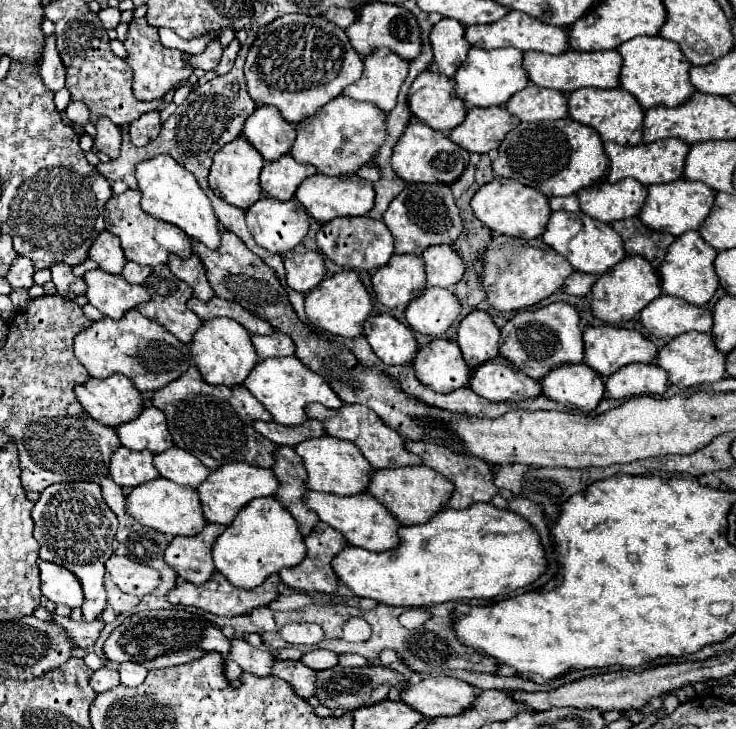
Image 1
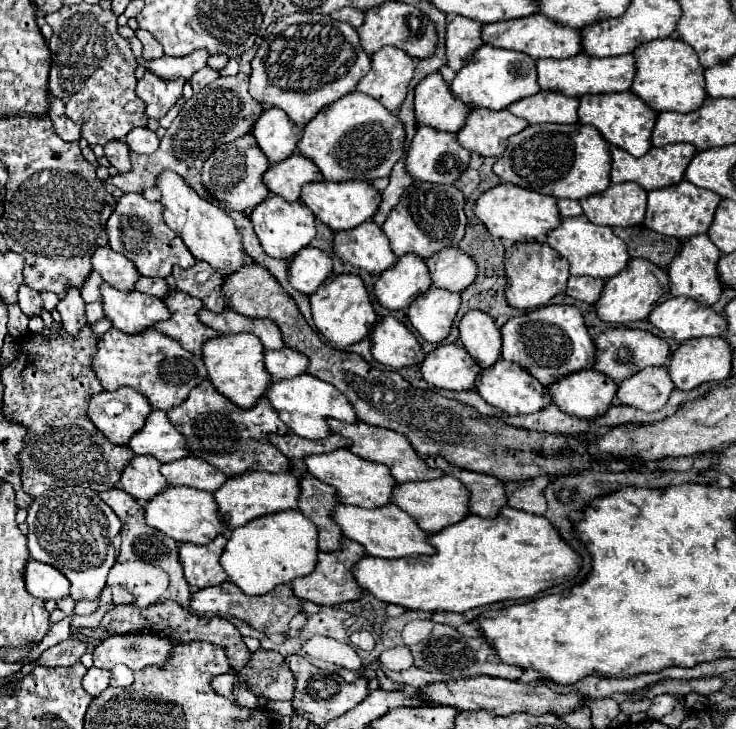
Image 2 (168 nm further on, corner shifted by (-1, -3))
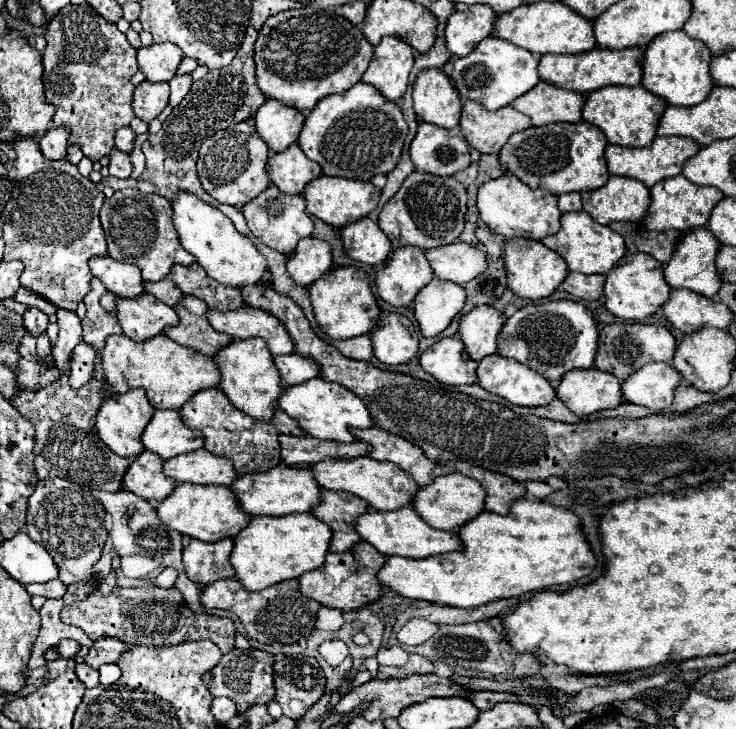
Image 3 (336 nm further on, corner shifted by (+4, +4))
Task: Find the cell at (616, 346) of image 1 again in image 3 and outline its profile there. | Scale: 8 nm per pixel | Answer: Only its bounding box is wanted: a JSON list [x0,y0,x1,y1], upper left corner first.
[595,324,675,380]

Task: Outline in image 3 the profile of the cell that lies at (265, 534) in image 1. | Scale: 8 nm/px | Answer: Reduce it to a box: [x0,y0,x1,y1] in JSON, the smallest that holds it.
[231,514,331,592]

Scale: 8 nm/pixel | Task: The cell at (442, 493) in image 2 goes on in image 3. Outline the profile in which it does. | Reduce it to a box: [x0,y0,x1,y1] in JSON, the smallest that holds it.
[411,472,485,530]

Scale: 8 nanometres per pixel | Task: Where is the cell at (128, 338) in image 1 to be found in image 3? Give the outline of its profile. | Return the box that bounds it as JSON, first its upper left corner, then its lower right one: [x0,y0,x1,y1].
[99,334,221,410]

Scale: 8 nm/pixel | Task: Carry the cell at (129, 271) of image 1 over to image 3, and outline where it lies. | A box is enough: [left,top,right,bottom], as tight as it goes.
[143,278,183,306]

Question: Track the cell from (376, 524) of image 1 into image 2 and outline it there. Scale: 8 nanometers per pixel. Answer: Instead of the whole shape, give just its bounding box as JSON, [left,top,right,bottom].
[336,503,436,559]

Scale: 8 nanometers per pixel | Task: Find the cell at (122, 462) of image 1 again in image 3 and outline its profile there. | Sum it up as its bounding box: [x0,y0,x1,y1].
[123,450,177,502]

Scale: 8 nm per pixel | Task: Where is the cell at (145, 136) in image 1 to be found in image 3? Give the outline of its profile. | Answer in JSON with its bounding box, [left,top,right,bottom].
[115,126,137,152]

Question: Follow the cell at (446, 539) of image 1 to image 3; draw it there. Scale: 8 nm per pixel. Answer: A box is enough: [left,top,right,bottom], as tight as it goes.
[377,498,595,608]

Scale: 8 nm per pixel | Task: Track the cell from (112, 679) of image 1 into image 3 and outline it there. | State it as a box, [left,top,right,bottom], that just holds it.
[75,664,99,688]

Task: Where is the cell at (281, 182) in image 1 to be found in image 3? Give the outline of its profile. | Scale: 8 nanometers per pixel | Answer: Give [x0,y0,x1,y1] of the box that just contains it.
[267,144,321,194]

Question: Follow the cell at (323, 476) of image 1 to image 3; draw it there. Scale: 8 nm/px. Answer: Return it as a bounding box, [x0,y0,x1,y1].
[311,456,417,510]

